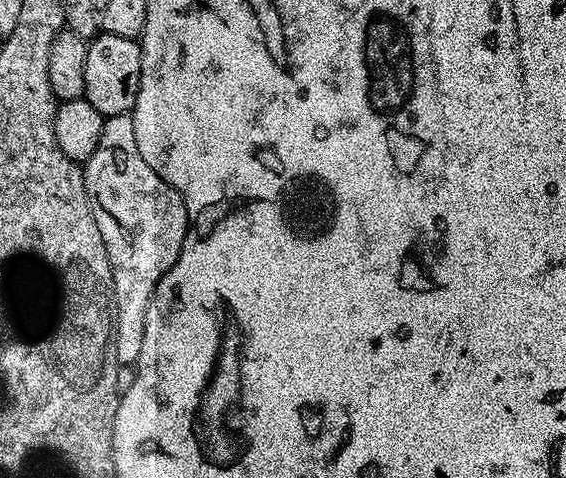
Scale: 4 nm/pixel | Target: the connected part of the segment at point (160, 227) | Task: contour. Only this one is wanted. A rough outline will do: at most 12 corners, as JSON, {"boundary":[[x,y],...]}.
{"boundary":[[106,119],[82,163],[109,252],[117,360],[187,239],[185,200]]}

